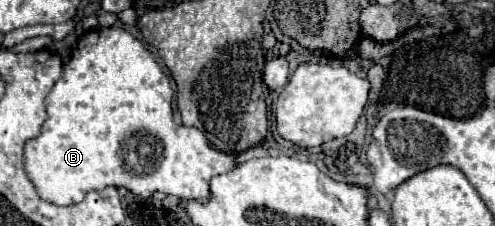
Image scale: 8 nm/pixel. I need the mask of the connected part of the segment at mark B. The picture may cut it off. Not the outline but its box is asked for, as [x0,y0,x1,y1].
[25,26,233,206]

